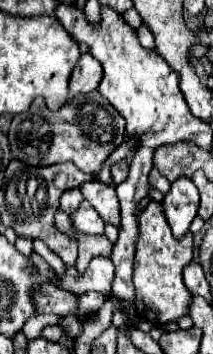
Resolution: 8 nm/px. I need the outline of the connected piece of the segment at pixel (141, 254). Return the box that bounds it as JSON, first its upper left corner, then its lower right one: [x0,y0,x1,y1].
[133,203,193,325]

